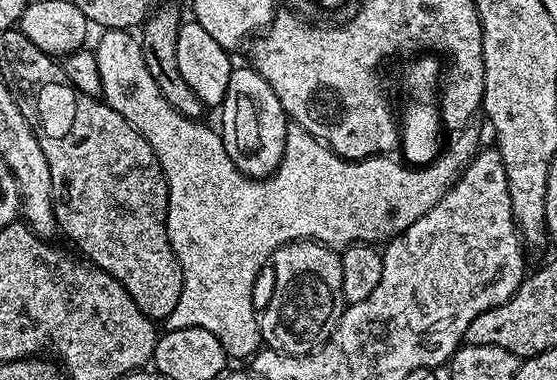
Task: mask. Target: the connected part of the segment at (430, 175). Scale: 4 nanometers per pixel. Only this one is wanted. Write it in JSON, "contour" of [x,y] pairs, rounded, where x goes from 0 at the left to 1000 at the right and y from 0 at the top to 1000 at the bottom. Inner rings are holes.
{"contour":[[[199,74],[181,87],[176,126],[167,129],[172,163],[180,174],[183,218],[181,261],[190,266],[208,300],[223,300],[251,353],[273,384],[280,416],[298,461],[302,489],[302,553],[298,603],[302,637],[327,703],[327,761],[316,816],[294,847],[300,866],[357,863],[388,879],[402,911],[408,939],[427,947],[454,939],[472,913],[467,832],[456,821],[456,745],[463,713],[479,703],[492,661],[522,632],[567,632],[589,653],[619,658],[632,642],[677,645],[679,632],[698,637],[715,613],[732,605],[747,574],[772,550],[772,539],[790,532],[790,521],[813,489],[838,432],[860,397],[858,347],[851,332],[820,339],[815,371],[803,376],[792,408],[772,432],[741,439],[729,426],[713,432],[700,405],[661,411],[655,421],[621,421],[607,411],[591,384],[569,368],[537,326],[522,324],[513,342],[513,392],[503,437],[487,463],[460,474],[438,461],[409,416],[397,355],[384,347],[363,316],[346,316],[323,289],[302,279],[302,258],[287,247],[287,226],[266,195],[259,174],[255,108],[239,82]]]}

